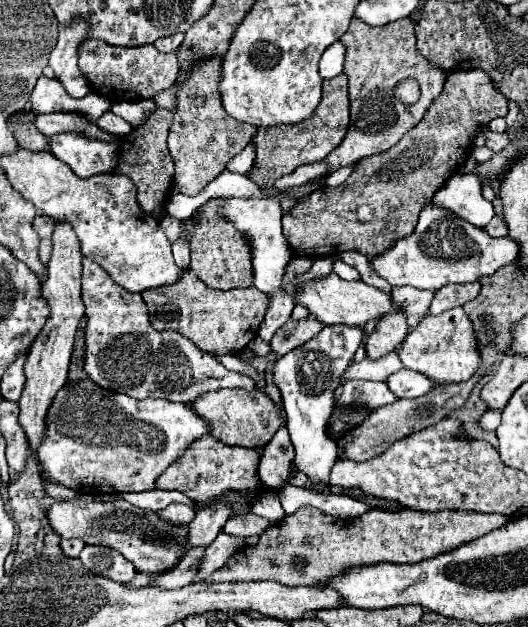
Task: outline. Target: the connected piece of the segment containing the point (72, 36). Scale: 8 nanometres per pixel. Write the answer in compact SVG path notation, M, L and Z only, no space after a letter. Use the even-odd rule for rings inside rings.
M74 18L70 26L60 24L60 36L50 52L50 68L72 98L84 98L93 91L78 68L78 48L88 40L88 20Z

